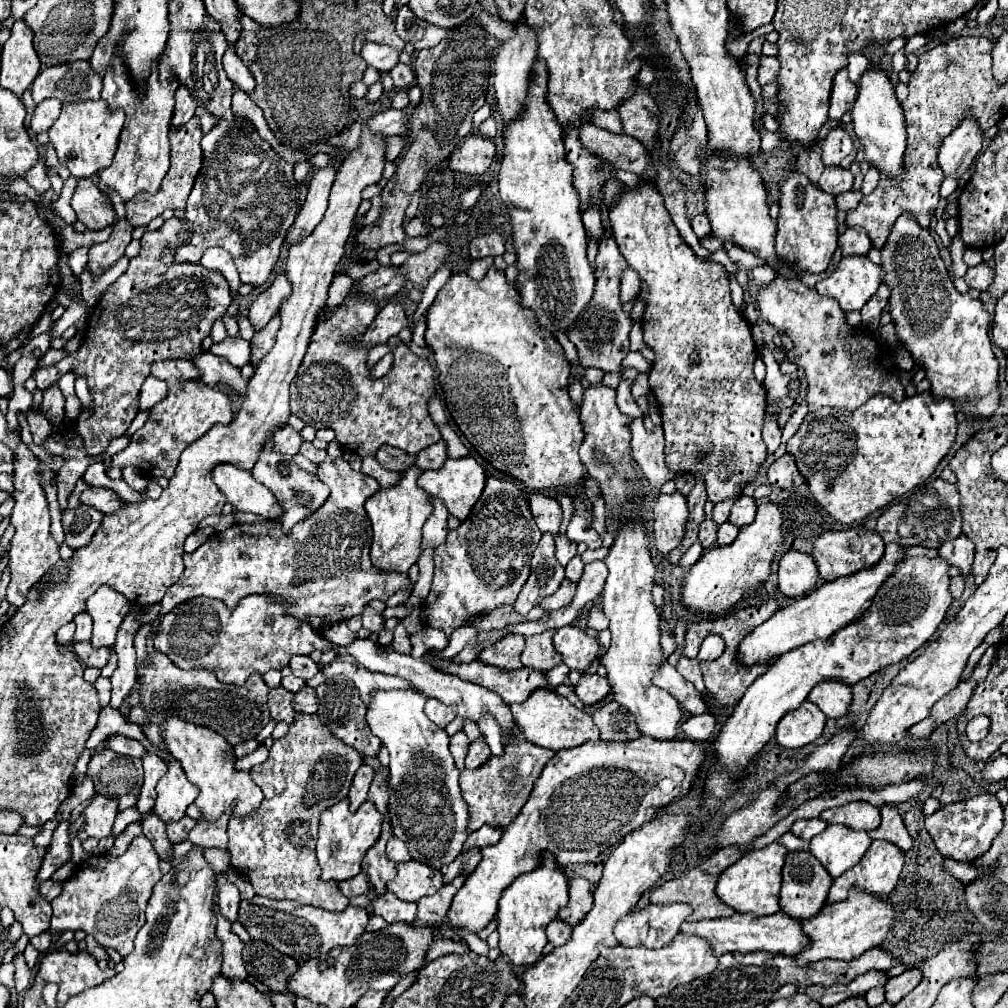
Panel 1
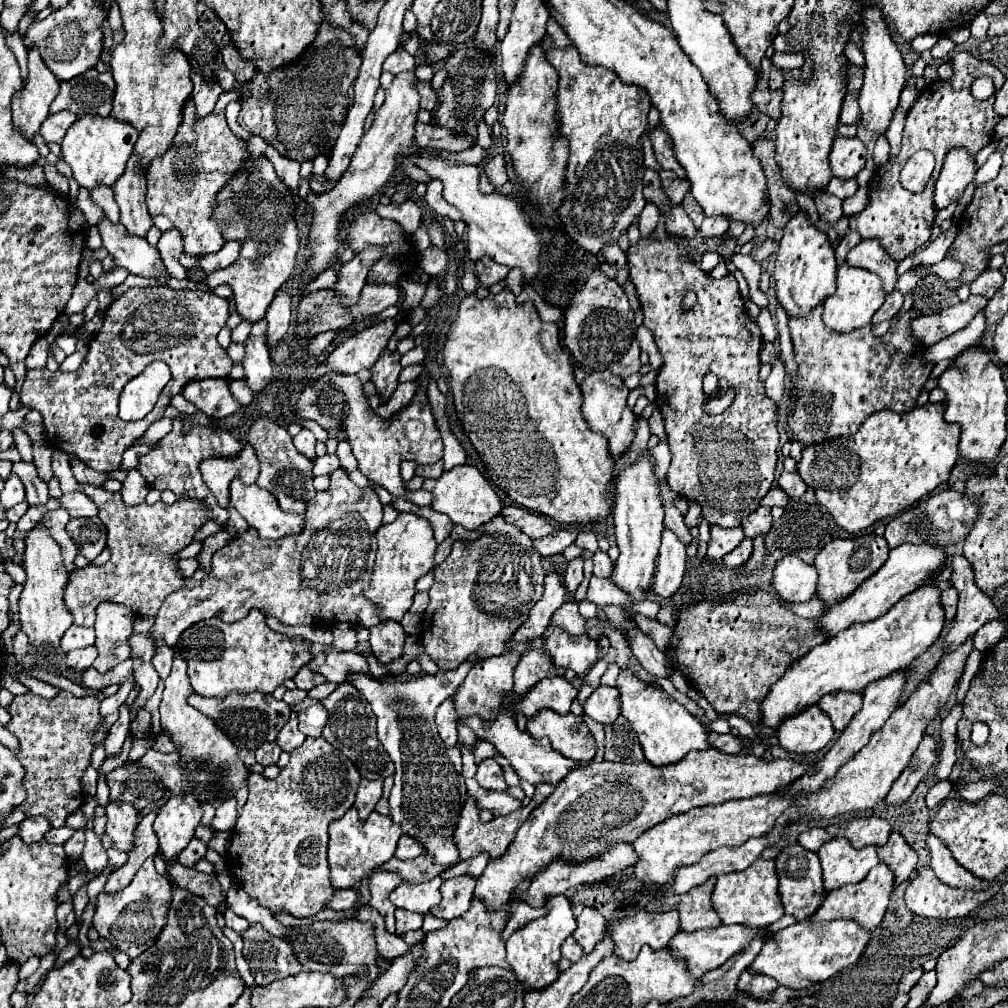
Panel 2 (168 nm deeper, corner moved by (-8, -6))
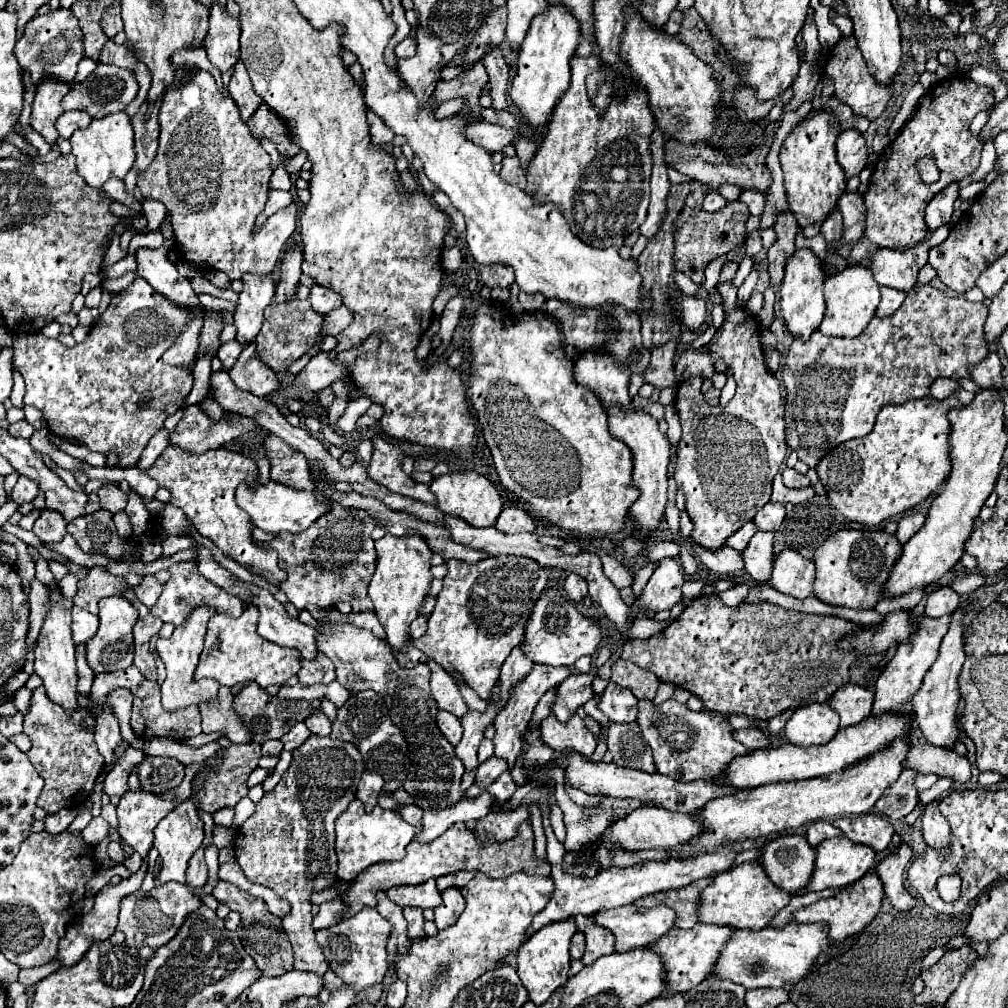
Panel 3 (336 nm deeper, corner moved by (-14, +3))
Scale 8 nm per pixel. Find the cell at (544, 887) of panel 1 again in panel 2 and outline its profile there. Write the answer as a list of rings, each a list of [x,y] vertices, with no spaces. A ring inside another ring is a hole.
[[[553,896],[547,900],[545,908],[549,910],[547,916],[529,922],[527,926],[519,928],[507,940],[507,962],[511,964],[513,974],[523,984],[525,990],[543,990],[545,986],[553,984],[559,976],[559,960],[561,960],[561,944],[567,936],[575,930],[575,916],[571,912],[571,902],[565,896]]]

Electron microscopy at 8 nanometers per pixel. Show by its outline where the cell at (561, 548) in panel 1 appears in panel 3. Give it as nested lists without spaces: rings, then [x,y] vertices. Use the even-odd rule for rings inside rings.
[[[569,573],[565,579],[565,591],[573,601],[581,601],[587,595],[587,581],[575,573]]]

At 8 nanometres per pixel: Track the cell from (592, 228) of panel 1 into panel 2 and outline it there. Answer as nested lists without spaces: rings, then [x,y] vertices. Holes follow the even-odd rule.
[[[617,244],[605,248],[605,250],[603,250],[603,256],[607,258],[607,262],[617,262],[617,282],[619,282],[619,284],[625,284],[627,274],[629,274],[629,272],[627,272],[627,256],[619,250]]]

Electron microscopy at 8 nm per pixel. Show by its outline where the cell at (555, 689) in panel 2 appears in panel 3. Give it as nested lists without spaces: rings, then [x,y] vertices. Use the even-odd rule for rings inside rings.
[[[573,673],[569,675],[563,683],[555,687],[555,701],[553,701],[553,715],[559,721],[567,721],[577,707],[585,705],[593,697],[593,675],[583,675],[583,673]]]

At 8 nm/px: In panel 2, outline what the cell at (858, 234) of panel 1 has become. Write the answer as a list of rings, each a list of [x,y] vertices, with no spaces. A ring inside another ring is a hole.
[[[863,240],[847,254],[847,264],[877,274],[883,282],[883,290],[889,294],[897,282],[897,262],[879,246],[877,240]]]

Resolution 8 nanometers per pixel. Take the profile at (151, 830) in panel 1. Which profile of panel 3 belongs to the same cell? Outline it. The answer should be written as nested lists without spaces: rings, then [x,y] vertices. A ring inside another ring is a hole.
[[[219,879],[217,885],[213,887],[211,895],[219,901],[219,903],[225,903],[229,909],[235,909],[241,913],[241,919],[243,919],[243,925],[237,929],[237,935],[239,939],[243,941],[243,947],[245,951],[255,959],[257,967],[263,971],[263,975],[267,977],[279,977],[287,971],[293,969],[293,951],[291,951],[291,943],[283,931],[283,925],[281,921],[267,909],[267,903],[259,901],[257,897],[249,895],[247,891],[235,887],[233,883],[229,881],[223,881]]]

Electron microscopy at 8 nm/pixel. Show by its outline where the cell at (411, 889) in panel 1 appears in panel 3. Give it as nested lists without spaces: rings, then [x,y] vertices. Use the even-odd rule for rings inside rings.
[[[435,879],[419,883],[419,885],[407,885],[407,887],[391,887],[387,889],[387,897],[395,901],[397,905],[405,907],[437,907],[441,903],[441,891],[435,885]]]

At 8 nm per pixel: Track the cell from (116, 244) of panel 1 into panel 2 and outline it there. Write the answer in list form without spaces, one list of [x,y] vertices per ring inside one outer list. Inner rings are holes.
[[[135,154],[129,158],[125,174],[115,182],[113,194],[117,206],[121,208],[121,224],[129,230],[129,234],[145,238],[153,222],[145,204],[145,174],[141,174]]]

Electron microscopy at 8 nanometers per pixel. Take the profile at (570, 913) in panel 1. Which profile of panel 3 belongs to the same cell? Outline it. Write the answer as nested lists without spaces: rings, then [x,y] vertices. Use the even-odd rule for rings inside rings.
[[[587,915],[585,917],[585,941],[587,941],[587,949],[585,949],[585,955],[583,955],[583,963],[585,965],[591,965],[595,959],[603,957],[603,955],[609,955],[613,953],[613,943],[615,943],[615,935],[605,929],[605,927],[599,927],[595,923],[595,915]]]

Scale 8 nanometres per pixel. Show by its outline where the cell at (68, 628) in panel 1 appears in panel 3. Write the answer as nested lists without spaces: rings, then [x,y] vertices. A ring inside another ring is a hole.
[[[73,607],[73,639],[75,643],[87,643],[91,639],[91,635],[95,635],[99,629],[99,617],[85,611],[85,609],[79,609],[79,607]]]

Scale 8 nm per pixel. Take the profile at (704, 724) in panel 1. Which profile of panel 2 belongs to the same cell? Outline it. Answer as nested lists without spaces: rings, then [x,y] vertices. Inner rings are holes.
[[[711,732],[709,734],[709,742],[713,748],[725,752],[725,754],[739,754],[743,744],[739,738],[735,738],[733,734],[717,734],[717,732]]]

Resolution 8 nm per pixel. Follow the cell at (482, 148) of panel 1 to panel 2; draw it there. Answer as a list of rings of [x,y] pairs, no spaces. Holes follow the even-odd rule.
[[[491,156],[485,164],[485,172],[489,176],[489,182],[495,186],[495,188],[501,188],[509,176],[507,176],[507,168],[505,168],[505,158],[503,156]]]

